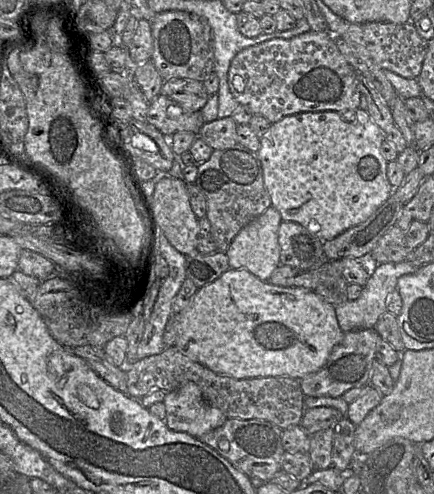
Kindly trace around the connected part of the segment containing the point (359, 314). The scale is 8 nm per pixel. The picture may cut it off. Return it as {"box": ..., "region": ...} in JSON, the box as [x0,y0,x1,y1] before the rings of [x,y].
{"box":[335,260,418,332],"region":[[[406,260],[377,265],[357,299],[348,299],[335,306],[337,321],[343,332],[374,328],[379,317],[387,311],[387,299],[397,288],[398,278],[418,269]]]}

